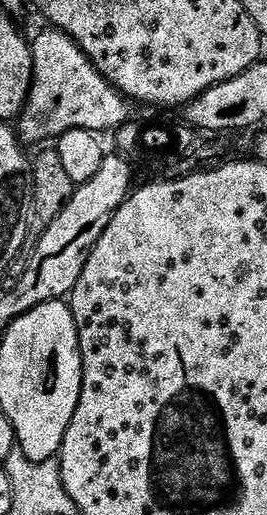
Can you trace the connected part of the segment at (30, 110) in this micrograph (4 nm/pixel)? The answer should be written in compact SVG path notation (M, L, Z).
M47 29L35 40L31 40L32 49L32 82L28 85L28 94L18 116L18 135L25 144L55 141L62 133L70 129L86 129L97 133L115 132L117 128L133 118L133 104L120 92L82 53L75 41L64 31Z

